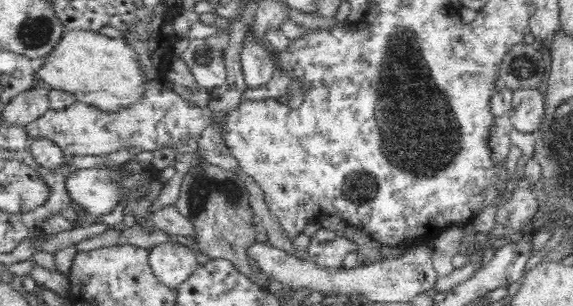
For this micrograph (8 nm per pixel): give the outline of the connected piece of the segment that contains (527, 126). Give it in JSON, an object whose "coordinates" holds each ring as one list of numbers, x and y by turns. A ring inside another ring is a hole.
{"coordinates":[[539,88,514,90,508,113,513,129,526,134,541,131,546,116,546,98]]}

